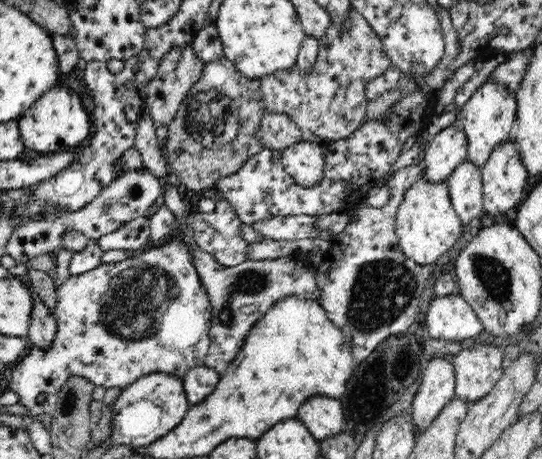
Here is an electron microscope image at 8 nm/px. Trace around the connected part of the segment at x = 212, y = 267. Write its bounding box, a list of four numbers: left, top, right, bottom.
[135,105,321,376]

